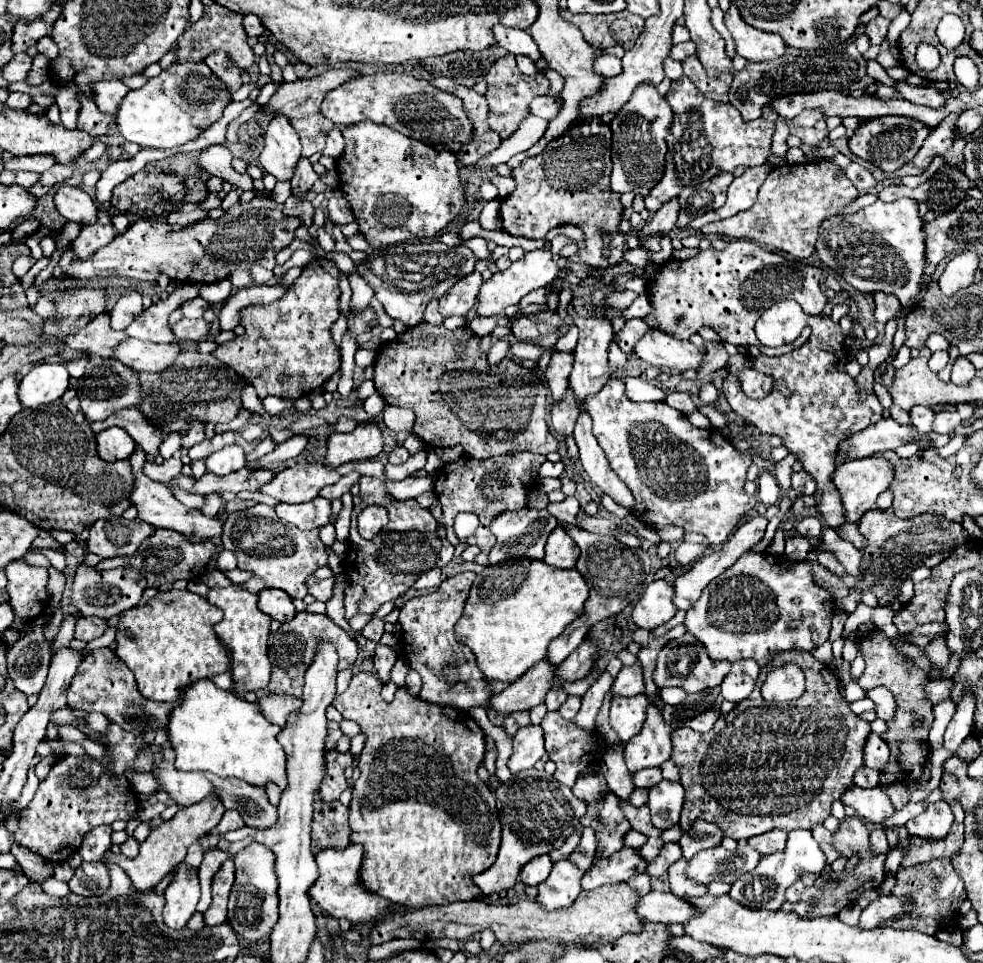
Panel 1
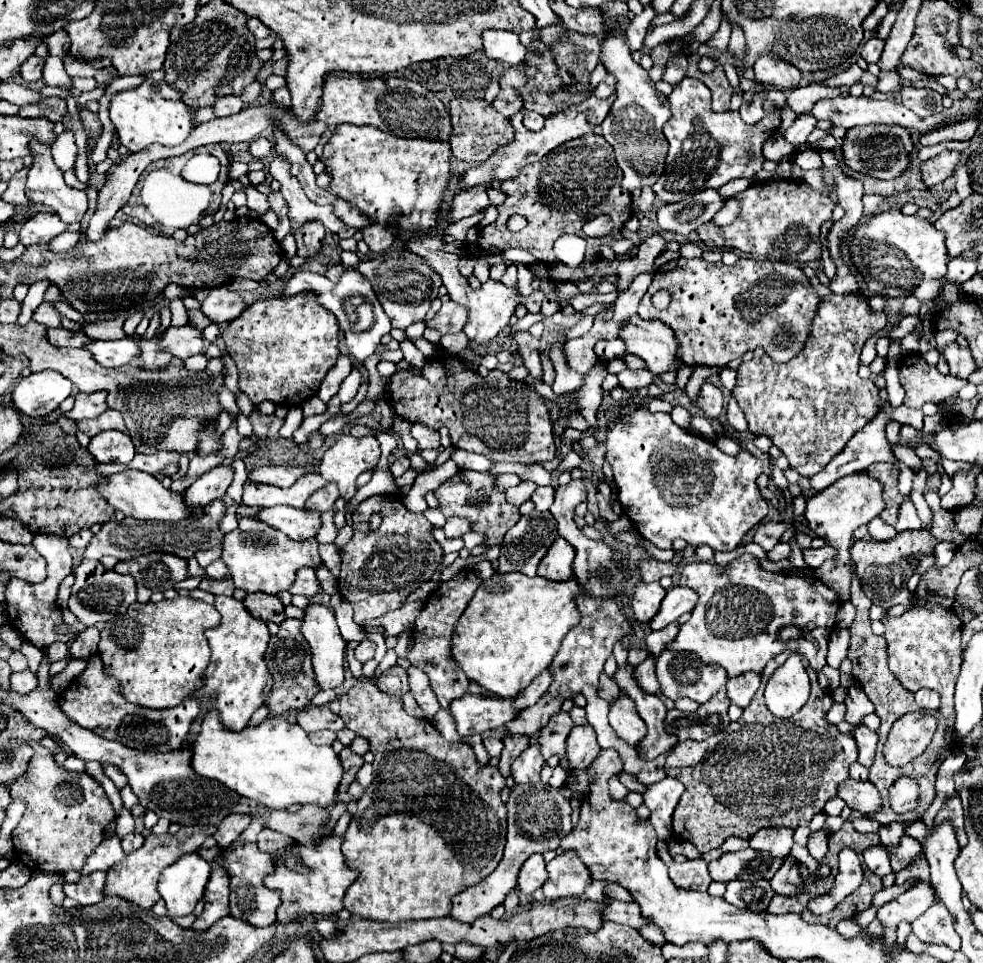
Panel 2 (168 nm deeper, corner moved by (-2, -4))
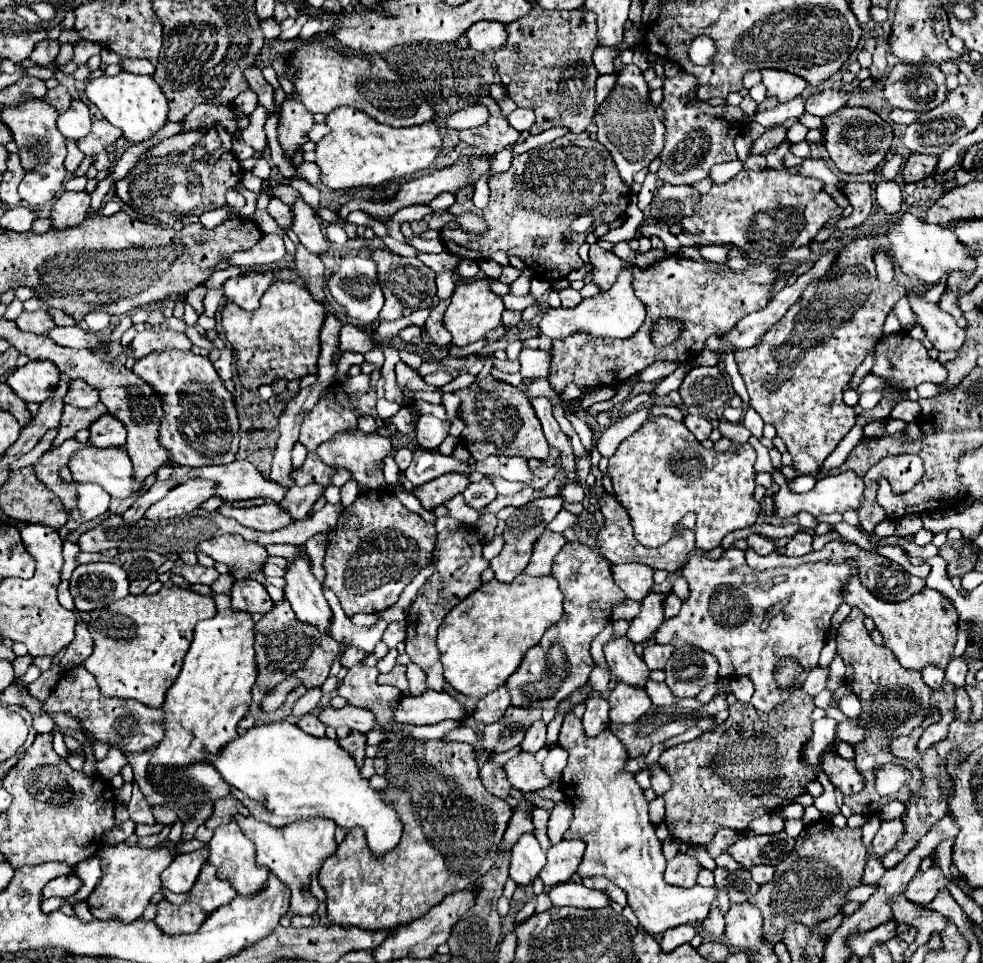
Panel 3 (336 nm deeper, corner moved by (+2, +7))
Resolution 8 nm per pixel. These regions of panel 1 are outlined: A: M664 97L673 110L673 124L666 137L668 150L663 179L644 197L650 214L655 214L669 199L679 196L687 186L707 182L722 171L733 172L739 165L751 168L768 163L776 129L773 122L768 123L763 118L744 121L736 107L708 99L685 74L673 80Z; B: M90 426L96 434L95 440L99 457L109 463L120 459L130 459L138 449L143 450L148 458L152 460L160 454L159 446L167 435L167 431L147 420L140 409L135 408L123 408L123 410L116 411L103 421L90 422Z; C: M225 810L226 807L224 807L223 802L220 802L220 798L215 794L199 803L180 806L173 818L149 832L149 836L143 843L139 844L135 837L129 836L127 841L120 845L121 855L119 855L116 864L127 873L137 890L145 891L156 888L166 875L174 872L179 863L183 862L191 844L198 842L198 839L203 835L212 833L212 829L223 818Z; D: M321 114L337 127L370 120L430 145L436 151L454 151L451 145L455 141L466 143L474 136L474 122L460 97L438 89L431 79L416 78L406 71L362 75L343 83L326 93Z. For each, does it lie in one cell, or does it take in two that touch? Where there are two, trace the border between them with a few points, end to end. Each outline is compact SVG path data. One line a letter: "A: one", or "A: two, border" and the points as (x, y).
A: one
B: two, border (96, 434), (109, 426), (120, 426), (139, 448)
C: two, border (140, 844), (138, 853), (133, 858), (121, 854)
D: one

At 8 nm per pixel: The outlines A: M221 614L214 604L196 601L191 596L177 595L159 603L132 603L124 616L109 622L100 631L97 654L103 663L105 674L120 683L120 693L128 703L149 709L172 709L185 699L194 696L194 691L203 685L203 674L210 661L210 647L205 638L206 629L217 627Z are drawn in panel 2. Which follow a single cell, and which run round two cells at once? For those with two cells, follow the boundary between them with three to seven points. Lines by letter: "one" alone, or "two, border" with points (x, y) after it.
A: one

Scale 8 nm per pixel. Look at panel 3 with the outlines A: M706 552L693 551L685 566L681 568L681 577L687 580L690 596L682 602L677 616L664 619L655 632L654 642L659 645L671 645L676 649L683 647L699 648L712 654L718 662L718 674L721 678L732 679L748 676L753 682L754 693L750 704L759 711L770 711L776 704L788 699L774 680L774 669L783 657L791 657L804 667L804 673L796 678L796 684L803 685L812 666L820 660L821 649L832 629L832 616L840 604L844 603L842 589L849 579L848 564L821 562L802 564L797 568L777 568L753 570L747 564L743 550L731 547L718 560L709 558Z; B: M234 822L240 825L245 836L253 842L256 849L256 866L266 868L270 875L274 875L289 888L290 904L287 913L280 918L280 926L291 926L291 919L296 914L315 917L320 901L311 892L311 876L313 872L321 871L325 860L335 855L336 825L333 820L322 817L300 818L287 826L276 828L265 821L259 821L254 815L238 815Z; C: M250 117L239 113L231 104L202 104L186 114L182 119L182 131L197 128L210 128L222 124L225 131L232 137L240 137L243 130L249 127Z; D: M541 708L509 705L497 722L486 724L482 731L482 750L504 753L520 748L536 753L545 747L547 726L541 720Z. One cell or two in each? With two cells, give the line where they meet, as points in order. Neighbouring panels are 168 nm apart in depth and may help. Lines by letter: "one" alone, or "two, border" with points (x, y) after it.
A: one
B: one
C: one
D: two, border (540, 719), (537, 719), (524, 732), (519, 747)

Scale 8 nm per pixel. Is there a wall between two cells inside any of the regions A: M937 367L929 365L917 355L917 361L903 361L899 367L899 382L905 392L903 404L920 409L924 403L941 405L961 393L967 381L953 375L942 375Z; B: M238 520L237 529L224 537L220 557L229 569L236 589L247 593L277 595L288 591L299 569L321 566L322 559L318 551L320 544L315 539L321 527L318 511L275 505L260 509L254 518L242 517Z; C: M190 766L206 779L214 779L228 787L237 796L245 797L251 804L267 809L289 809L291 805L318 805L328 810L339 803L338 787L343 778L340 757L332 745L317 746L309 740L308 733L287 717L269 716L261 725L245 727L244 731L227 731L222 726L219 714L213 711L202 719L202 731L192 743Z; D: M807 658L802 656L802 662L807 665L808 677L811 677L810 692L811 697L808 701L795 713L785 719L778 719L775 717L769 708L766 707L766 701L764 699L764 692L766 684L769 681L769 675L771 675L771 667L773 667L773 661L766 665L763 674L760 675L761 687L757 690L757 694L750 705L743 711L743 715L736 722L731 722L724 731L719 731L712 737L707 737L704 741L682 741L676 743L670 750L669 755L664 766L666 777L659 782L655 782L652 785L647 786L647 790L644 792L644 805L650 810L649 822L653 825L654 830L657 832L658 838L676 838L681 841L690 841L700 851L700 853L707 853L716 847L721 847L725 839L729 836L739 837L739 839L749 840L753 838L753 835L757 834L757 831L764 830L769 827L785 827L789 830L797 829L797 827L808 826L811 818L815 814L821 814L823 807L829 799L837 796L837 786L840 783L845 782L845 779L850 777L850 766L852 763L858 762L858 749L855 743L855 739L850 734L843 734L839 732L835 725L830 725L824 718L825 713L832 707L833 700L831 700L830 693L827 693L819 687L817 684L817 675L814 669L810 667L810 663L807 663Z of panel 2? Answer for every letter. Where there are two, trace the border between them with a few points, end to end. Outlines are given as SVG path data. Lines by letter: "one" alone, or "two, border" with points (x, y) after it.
A: one
B: two, border (253, 518), (280, 530), (293, 540), (314, 538)
C: one
D: two, border (666, 776), (676, 778), (684, 786), (684, 790), (671, 815), (673, 836)

